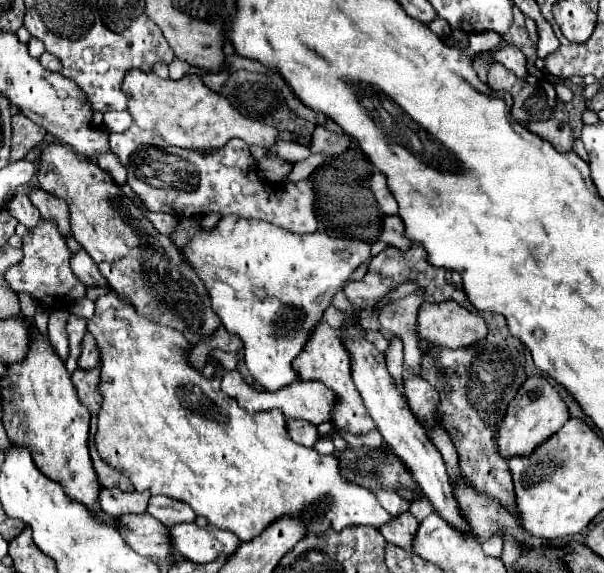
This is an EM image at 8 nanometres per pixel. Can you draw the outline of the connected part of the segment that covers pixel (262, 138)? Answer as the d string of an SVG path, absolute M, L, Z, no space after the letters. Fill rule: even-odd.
M131 71L123 81L123 91L129 95L129 113L133 121L141 129L153 129L159 137L163 137L167 145L173 147L183 147L199 153L215 153L235 137L243 139L249 147L261 145L263 149L271 149L279 141L275 127L243 117L225 97L219 97L207 89L197 73L173 81L161 79L155 73Z

